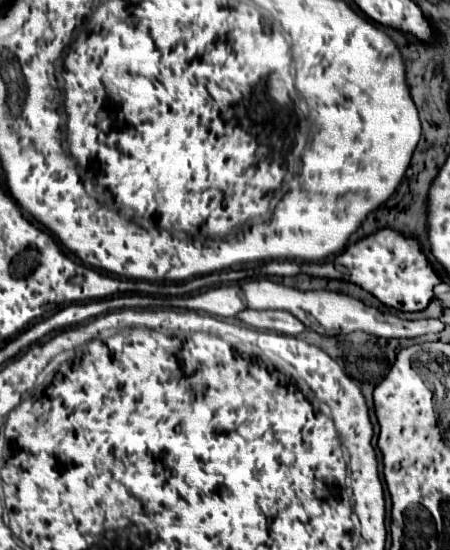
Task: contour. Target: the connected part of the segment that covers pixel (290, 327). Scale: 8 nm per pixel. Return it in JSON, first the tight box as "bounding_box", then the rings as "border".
{"bounding_box":[237,309,305,335],"border":[[[245,309],[237,315],[237,319],[249,327],[255,329],[265,329],[265,331],[275,331],[283,335],[299,335],[305,331],[305,325],[297,321],[293,315],[287,311],[253,311]]]}

